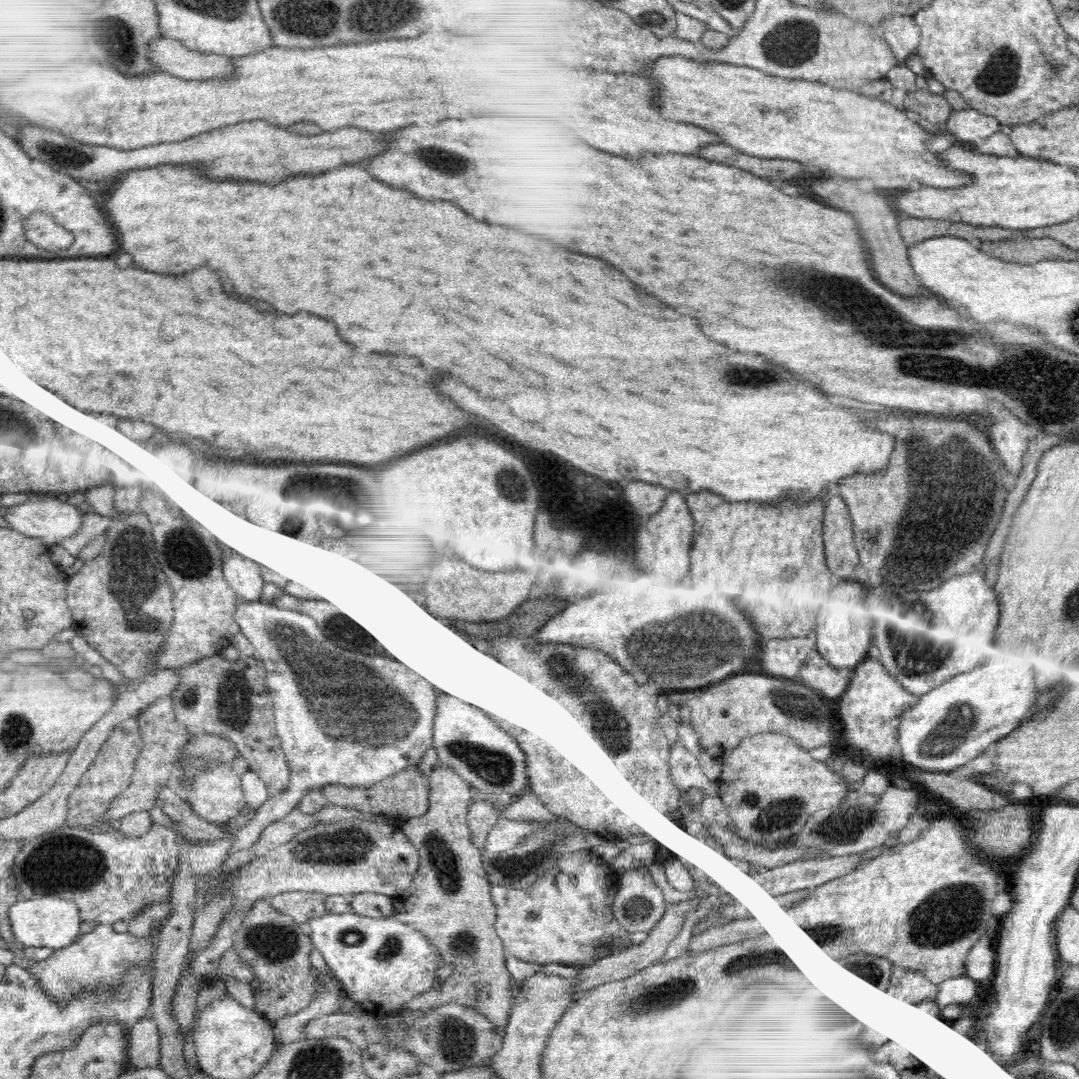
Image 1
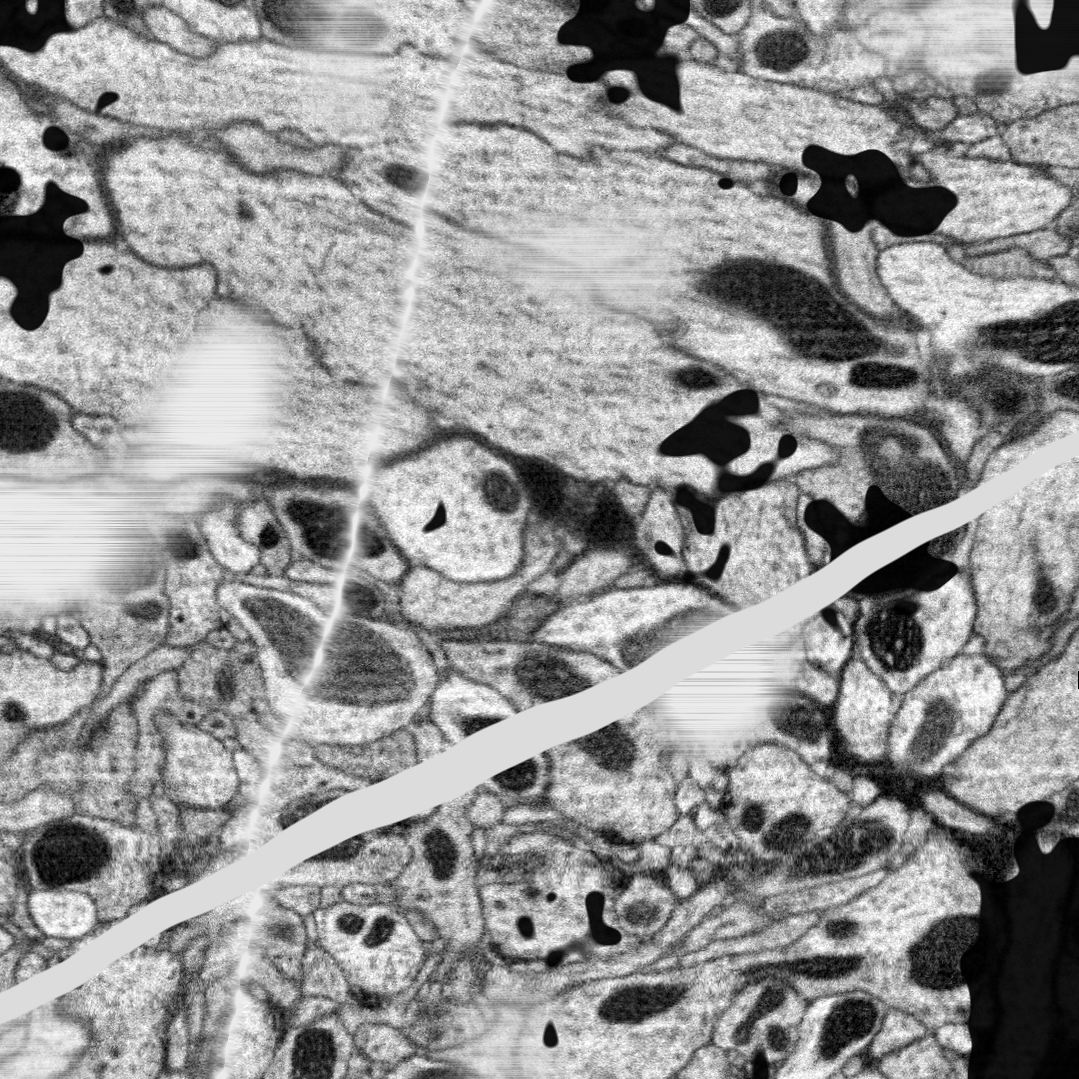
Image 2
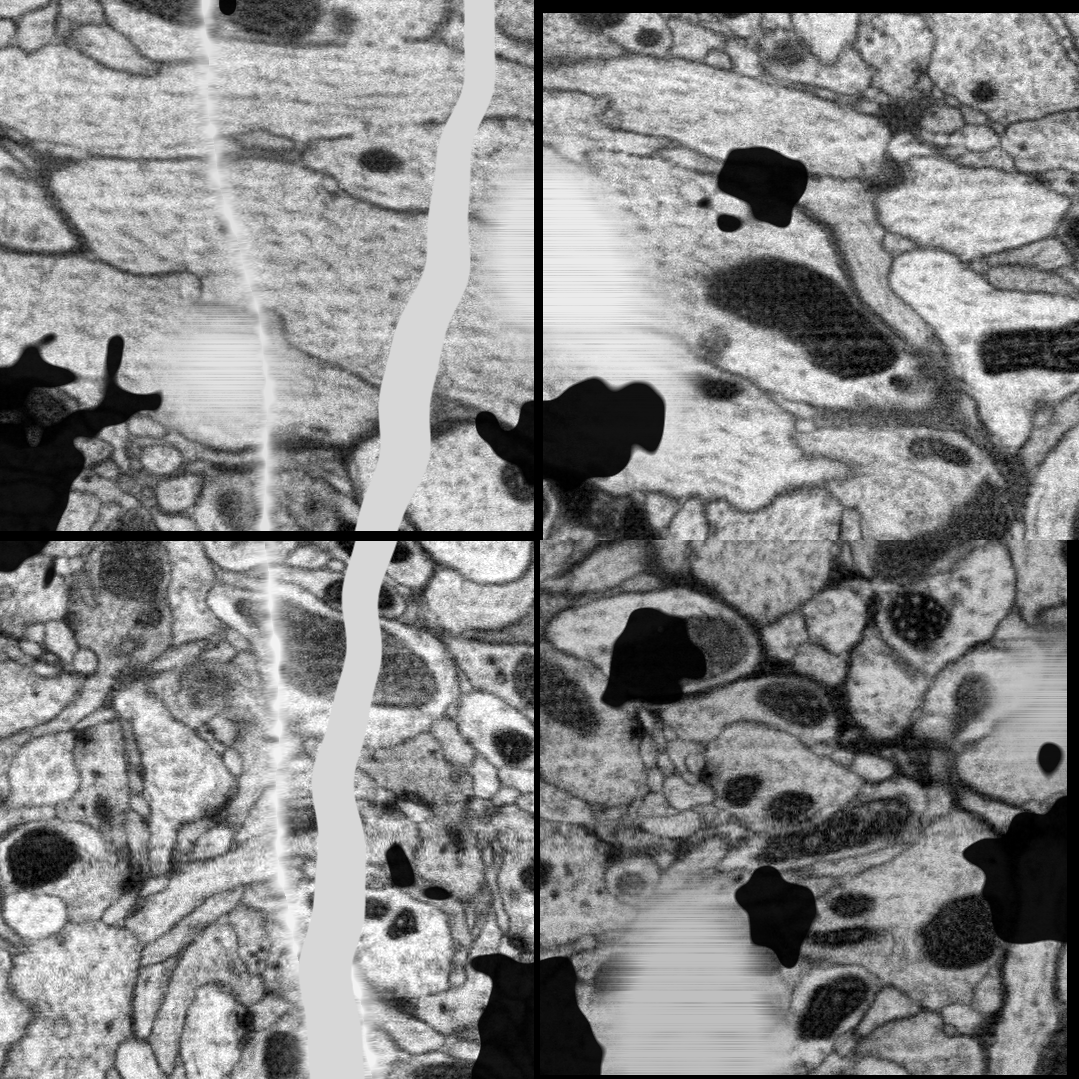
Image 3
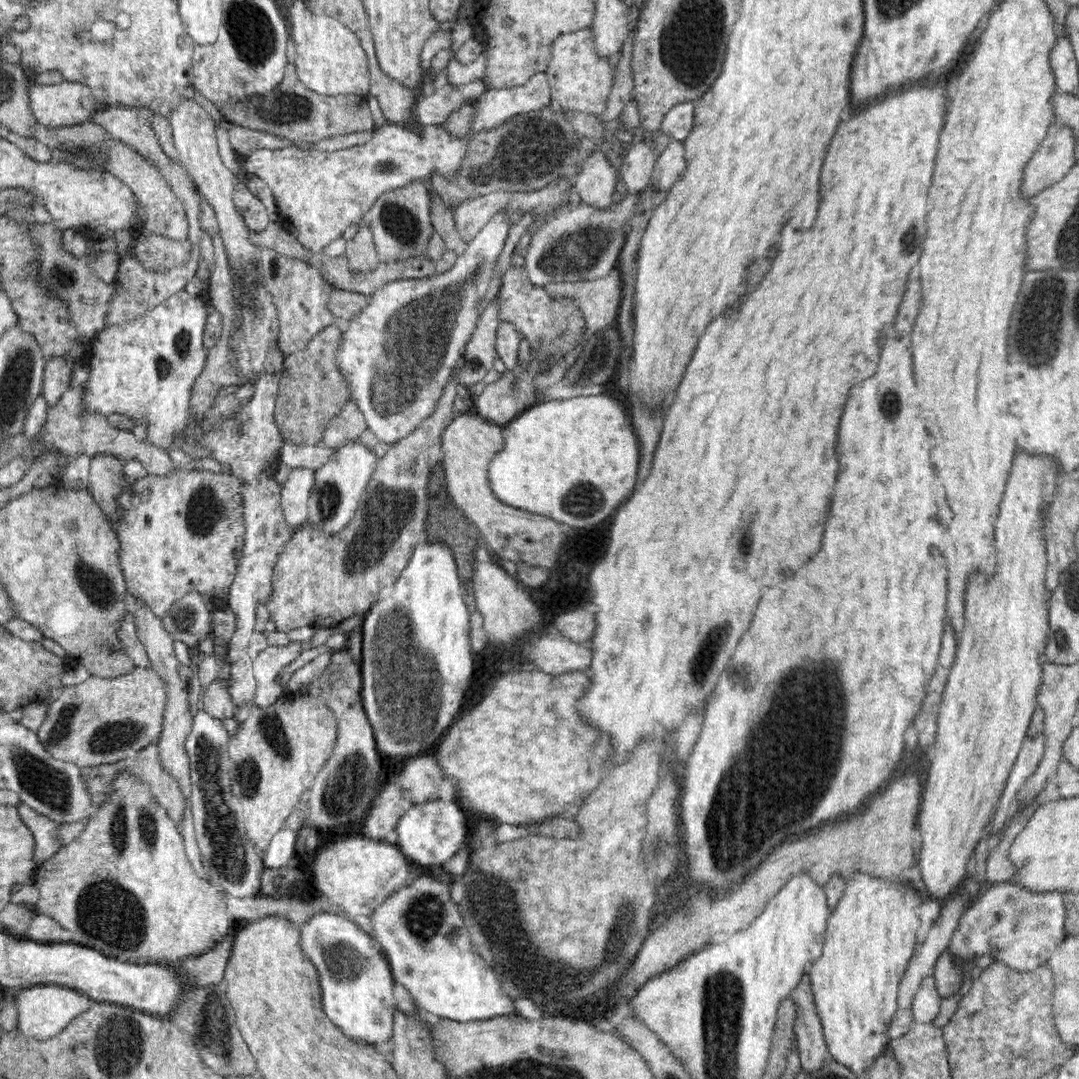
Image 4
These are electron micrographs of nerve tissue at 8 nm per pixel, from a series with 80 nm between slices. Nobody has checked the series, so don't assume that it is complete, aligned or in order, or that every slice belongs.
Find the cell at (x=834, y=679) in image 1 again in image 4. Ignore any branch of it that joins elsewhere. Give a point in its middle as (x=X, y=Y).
(x=391, y=803)

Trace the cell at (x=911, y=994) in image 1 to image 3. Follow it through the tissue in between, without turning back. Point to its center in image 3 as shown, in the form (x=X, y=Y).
(x=891, y=1004)

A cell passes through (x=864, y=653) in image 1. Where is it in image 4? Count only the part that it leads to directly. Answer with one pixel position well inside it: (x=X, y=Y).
(x=430, y=835)

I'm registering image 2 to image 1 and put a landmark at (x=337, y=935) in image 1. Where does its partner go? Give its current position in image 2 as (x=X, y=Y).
(x=333, y=925)

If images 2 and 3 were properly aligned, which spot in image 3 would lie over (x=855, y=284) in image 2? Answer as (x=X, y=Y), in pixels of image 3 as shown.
(x=881, y=294)

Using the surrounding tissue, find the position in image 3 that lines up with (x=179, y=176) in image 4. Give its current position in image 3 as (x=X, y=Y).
(x=186, y=933)

